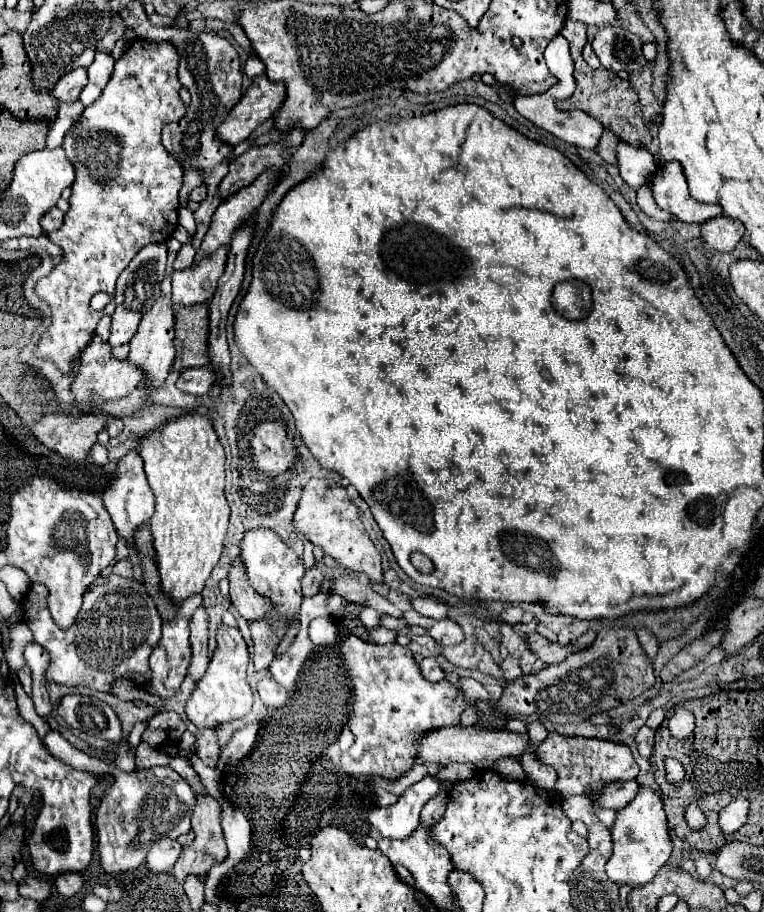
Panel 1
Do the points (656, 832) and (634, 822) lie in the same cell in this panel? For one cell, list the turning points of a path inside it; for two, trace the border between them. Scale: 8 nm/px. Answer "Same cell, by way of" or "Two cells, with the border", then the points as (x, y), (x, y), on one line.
Same cell, by way of (647, 824)

